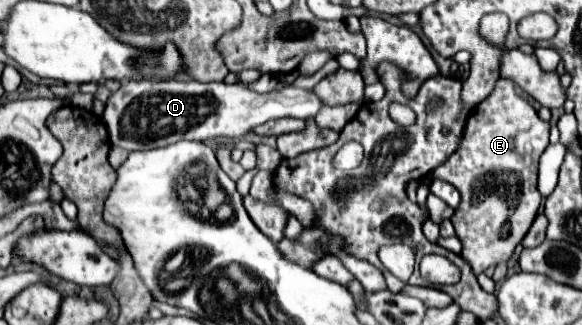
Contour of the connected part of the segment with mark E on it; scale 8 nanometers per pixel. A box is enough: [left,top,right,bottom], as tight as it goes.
[432,78,550,274]

